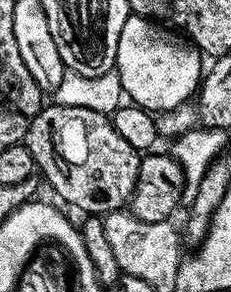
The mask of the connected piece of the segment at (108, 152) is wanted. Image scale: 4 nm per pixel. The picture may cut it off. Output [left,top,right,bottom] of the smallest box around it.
[25,102,141,217]

